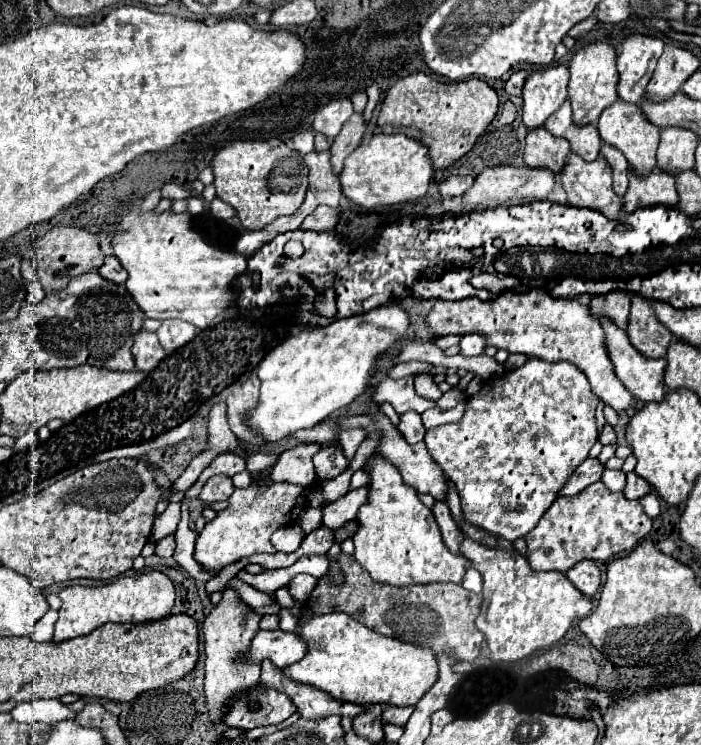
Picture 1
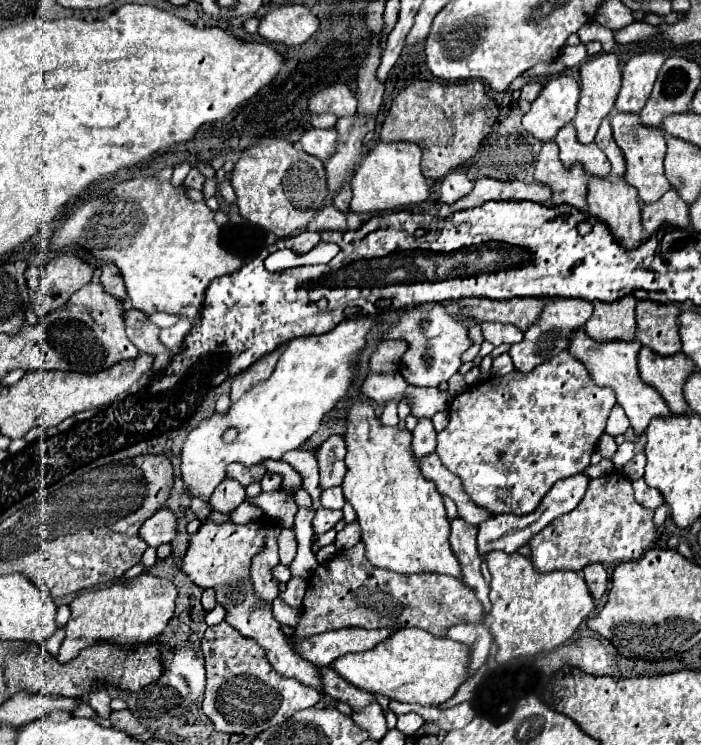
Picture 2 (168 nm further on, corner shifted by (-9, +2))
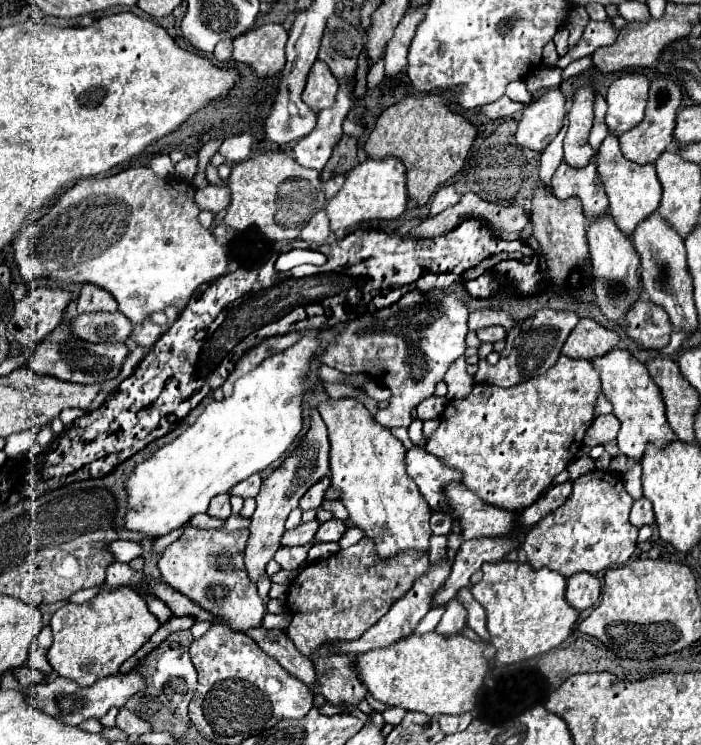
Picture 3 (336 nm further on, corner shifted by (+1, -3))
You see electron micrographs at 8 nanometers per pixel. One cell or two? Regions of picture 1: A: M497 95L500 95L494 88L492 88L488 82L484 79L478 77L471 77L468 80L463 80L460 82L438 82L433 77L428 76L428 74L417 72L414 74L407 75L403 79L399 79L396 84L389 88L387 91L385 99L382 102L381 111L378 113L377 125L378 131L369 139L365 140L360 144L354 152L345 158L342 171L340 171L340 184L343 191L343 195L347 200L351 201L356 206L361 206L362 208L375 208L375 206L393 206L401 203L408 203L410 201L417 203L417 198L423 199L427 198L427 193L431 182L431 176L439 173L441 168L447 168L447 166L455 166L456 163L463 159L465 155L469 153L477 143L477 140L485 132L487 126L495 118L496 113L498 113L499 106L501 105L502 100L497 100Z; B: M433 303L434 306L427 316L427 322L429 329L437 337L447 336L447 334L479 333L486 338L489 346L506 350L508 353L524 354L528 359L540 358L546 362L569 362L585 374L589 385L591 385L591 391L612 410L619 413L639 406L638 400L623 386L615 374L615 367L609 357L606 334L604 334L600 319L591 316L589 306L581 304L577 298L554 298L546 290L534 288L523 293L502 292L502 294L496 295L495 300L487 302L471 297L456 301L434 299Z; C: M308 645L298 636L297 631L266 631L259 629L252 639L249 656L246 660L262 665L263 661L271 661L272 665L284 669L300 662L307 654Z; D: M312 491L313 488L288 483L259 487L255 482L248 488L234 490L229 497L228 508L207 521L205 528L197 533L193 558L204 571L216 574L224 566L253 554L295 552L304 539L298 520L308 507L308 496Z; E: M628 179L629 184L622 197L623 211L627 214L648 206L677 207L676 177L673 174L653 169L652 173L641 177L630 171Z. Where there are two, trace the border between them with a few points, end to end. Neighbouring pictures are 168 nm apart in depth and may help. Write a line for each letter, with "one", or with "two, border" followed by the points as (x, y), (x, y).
A: two, border (378, 130), (384, 133), (404, 133), (420, 141), (426, 147), (427, 156), (436, 172)
B: one
C: one
D: two, border (297, 523), (291, 522), (280, 526), (270, 536), (269, 541), (276, 551)
E: one

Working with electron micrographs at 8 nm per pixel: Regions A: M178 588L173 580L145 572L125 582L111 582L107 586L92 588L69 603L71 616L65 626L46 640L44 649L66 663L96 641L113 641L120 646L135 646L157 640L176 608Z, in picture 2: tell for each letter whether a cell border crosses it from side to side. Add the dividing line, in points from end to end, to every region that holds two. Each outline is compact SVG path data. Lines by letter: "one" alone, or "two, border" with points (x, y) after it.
A: two, border (65, 626), (63, 640), (58, 648), (57, 656)

